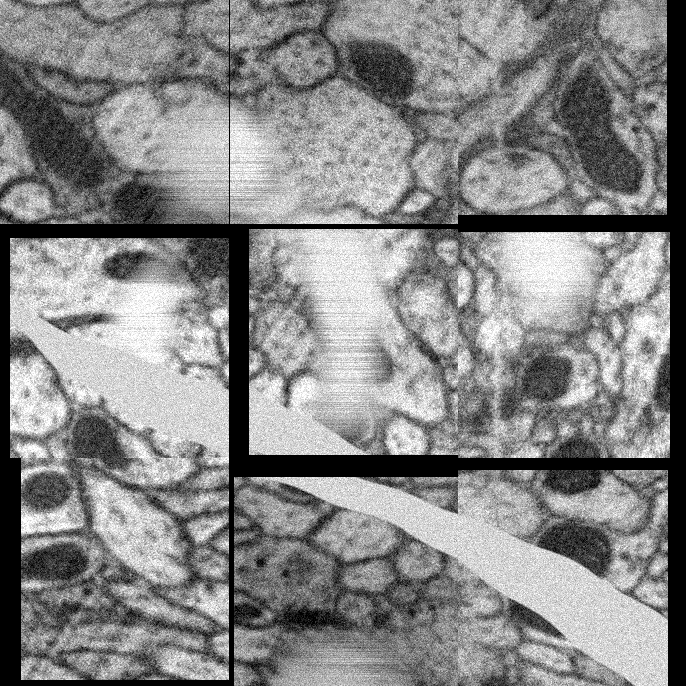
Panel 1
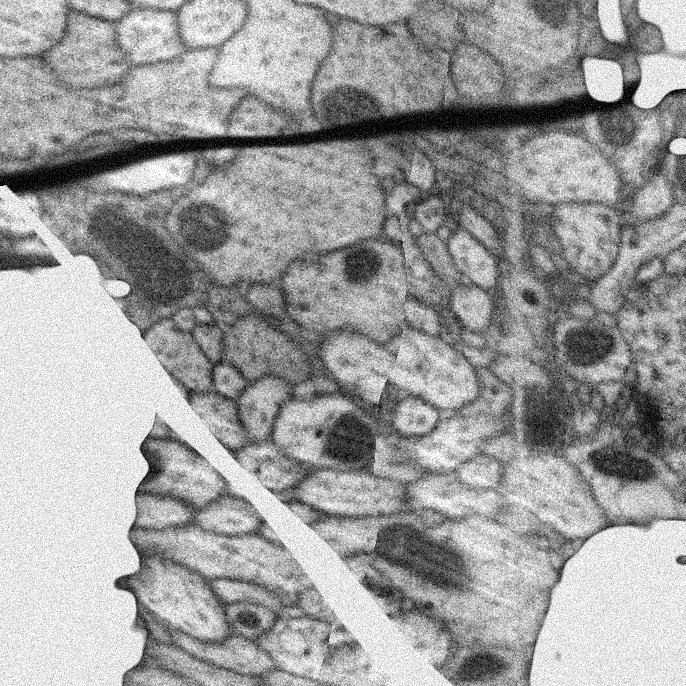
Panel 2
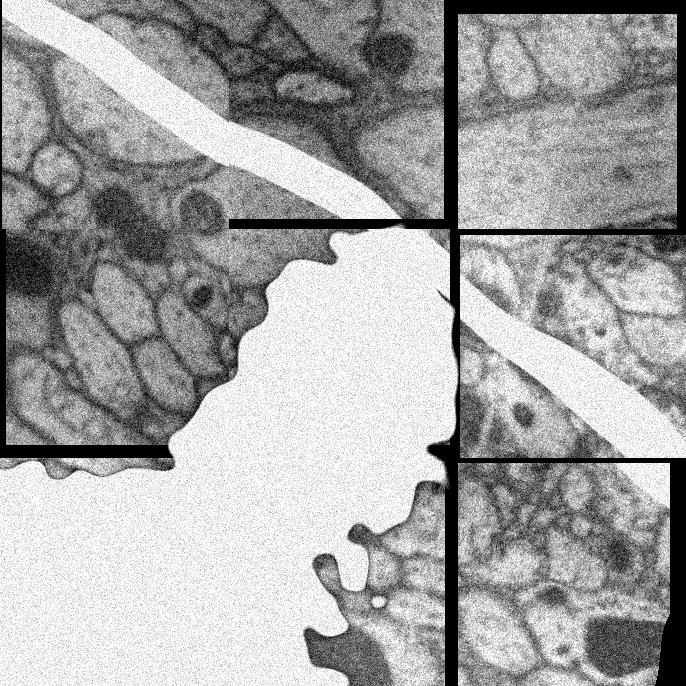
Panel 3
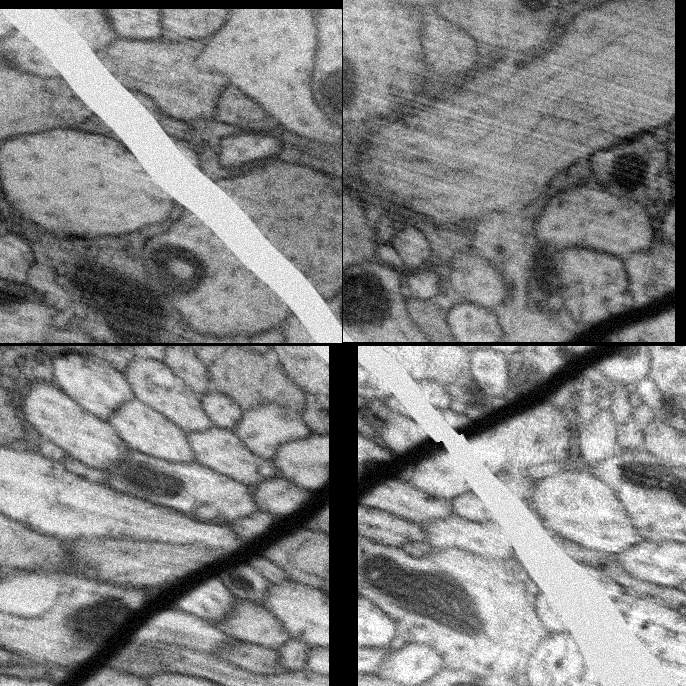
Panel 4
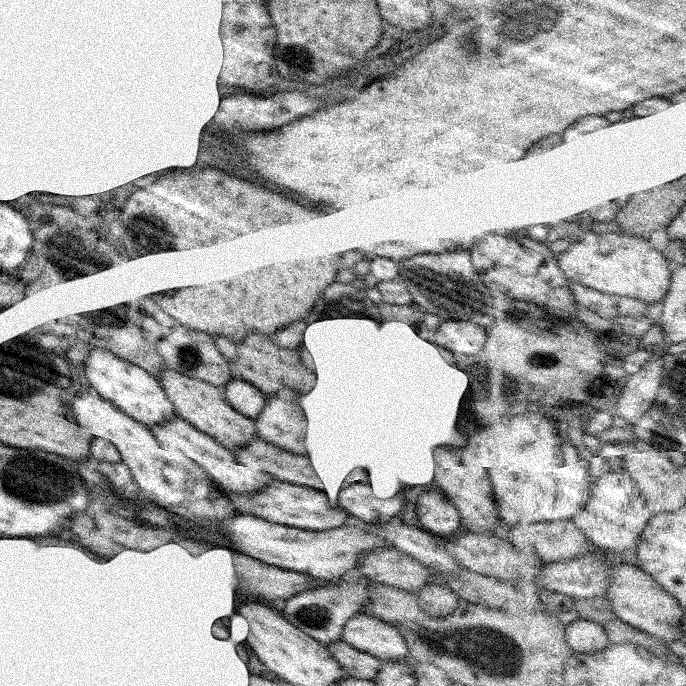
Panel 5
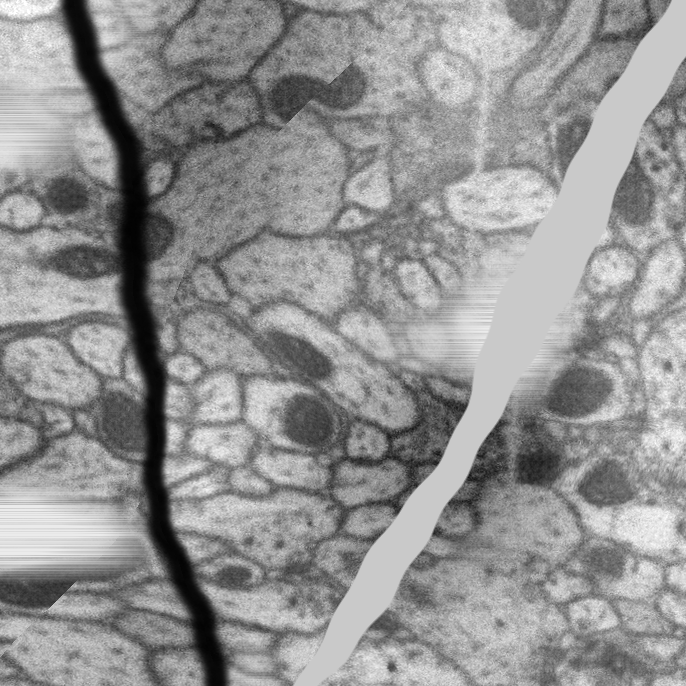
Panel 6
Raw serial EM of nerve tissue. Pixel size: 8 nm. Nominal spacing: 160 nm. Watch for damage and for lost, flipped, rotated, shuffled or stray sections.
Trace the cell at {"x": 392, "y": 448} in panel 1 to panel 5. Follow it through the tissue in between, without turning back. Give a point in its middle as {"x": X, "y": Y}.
{"x": 433, "y": 510}

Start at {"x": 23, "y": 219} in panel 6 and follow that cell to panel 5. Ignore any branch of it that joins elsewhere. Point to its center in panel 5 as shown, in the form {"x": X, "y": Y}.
{"x": 2, "y": 237}

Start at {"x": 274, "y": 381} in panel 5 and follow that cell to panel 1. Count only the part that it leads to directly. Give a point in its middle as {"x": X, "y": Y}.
{"x": 289, "y": 344}

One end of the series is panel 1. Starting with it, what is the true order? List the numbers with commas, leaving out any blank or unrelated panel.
1, 6, 2, 4, 3, 5

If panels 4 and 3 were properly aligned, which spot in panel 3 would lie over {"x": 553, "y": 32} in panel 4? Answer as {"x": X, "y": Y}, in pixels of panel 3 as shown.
{"x": 619, "y": 102}

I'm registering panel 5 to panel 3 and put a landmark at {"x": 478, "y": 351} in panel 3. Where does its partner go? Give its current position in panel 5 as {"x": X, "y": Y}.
{"x": 470, "y": 318}

